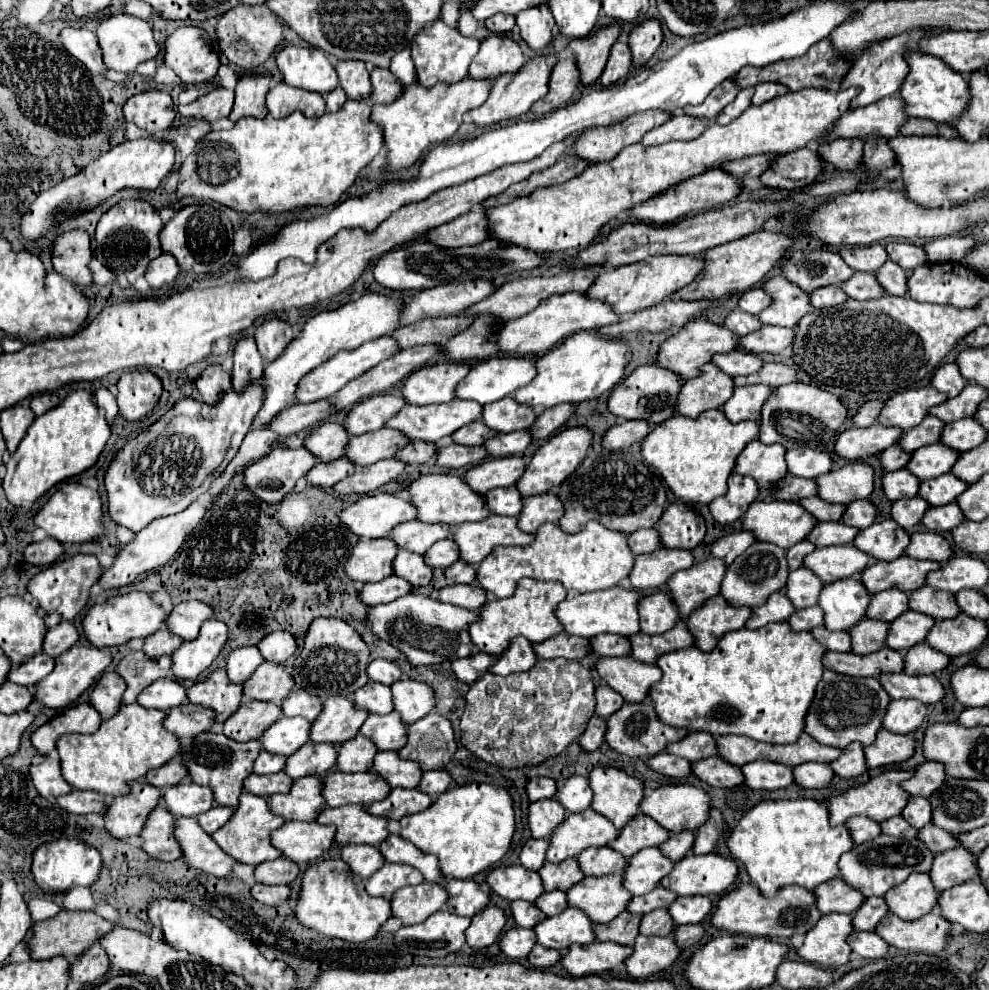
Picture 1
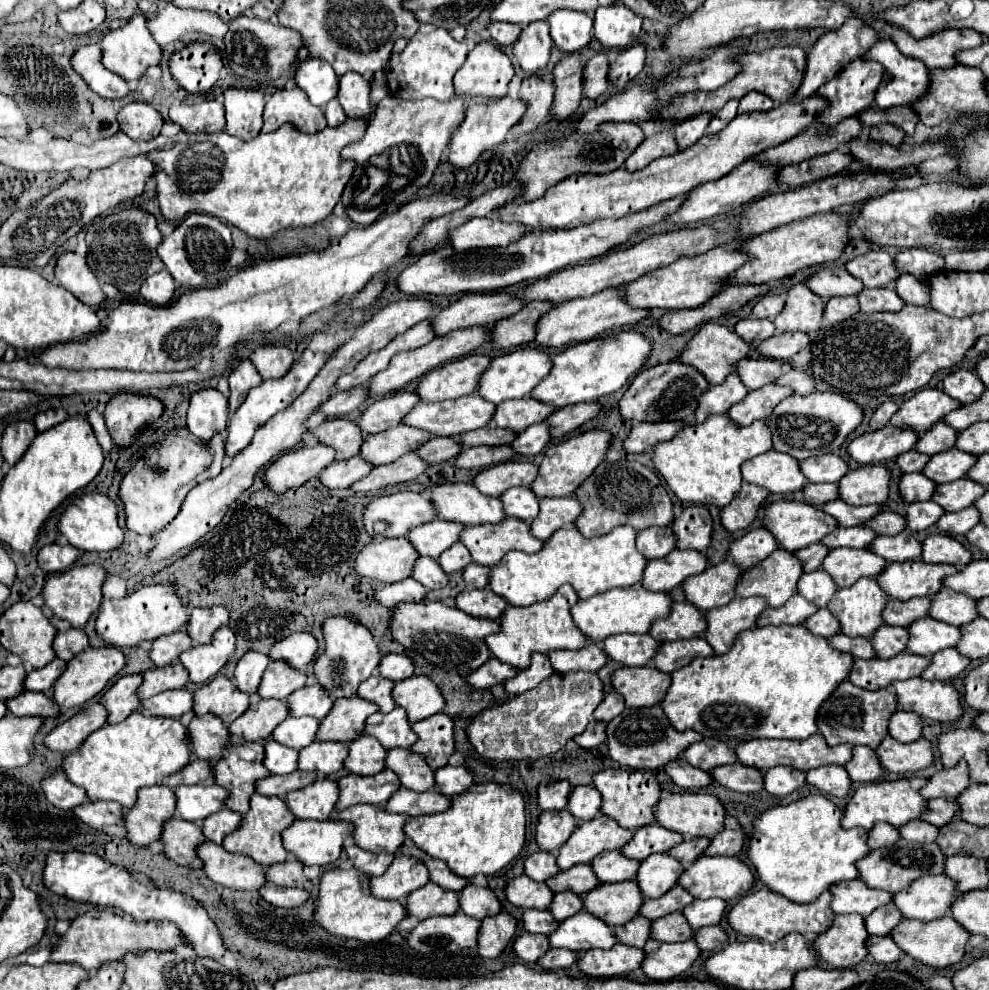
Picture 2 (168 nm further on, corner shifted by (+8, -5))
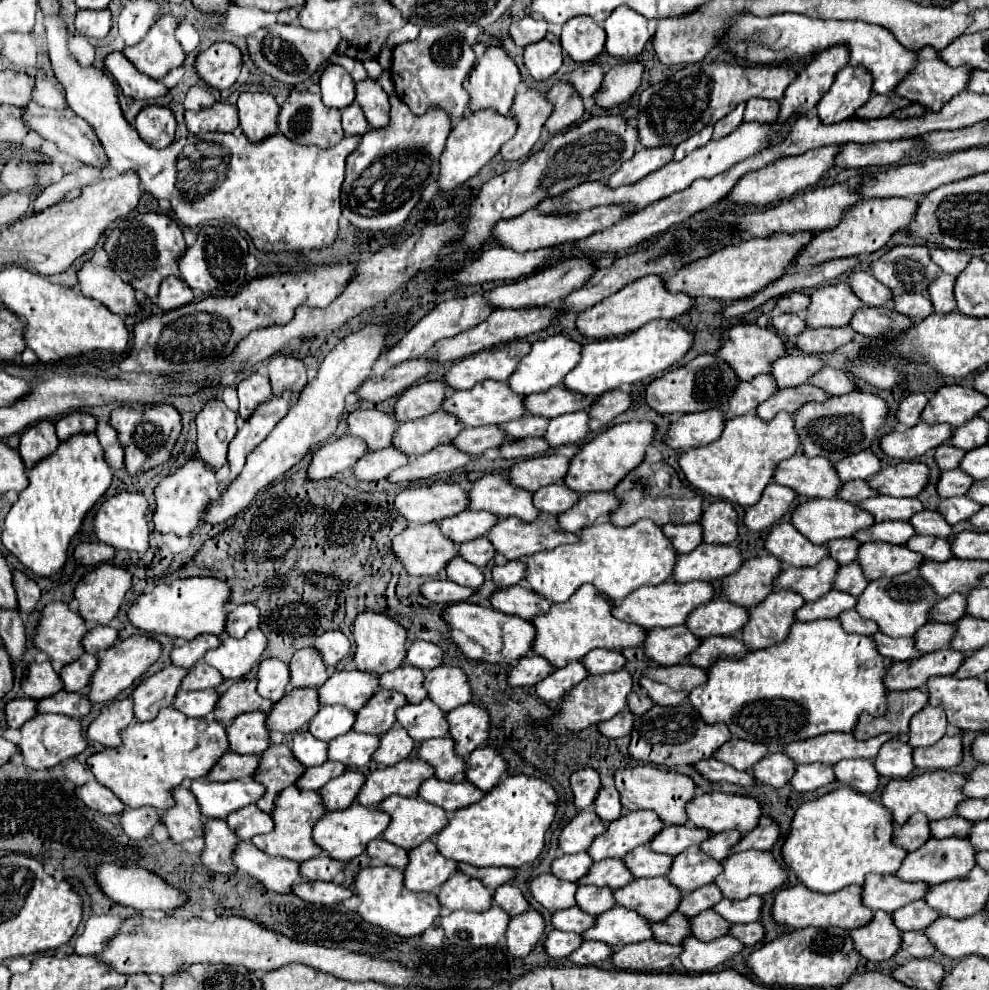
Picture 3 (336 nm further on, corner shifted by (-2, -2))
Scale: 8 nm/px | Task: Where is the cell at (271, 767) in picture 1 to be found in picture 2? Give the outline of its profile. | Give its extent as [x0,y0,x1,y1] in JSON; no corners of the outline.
[264,741,298,775]

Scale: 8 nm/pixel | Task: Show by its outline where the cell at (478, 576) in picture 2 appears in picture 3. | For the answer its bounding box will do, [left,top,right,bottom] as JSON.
[492,560,524,588]

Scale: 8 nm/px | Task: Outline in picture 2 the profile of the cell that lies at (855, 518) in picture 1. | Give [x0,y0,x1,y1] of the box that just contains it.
[868,511,906,535]

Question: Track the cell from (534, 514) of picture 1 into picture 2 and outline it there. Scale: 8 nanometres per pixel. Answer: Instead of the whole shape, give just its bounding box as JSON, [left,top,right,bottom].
[532,497,582,541]

